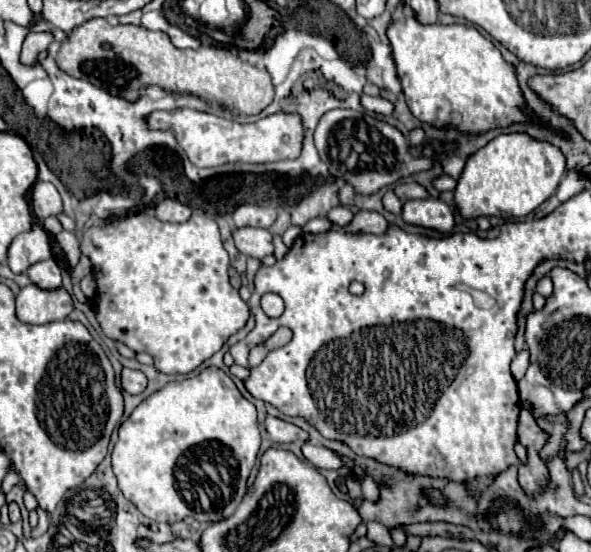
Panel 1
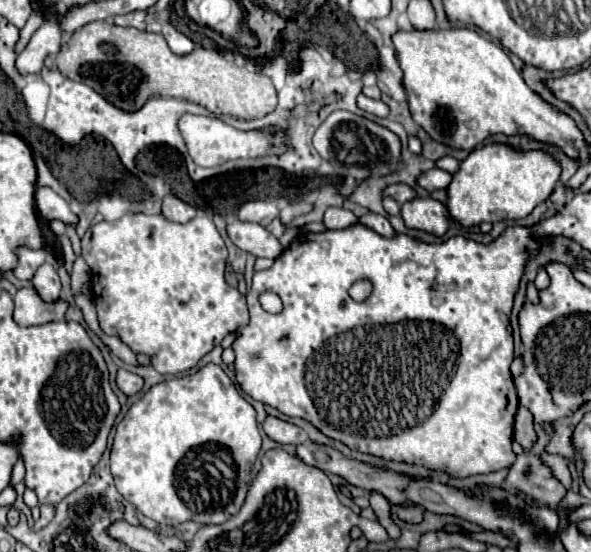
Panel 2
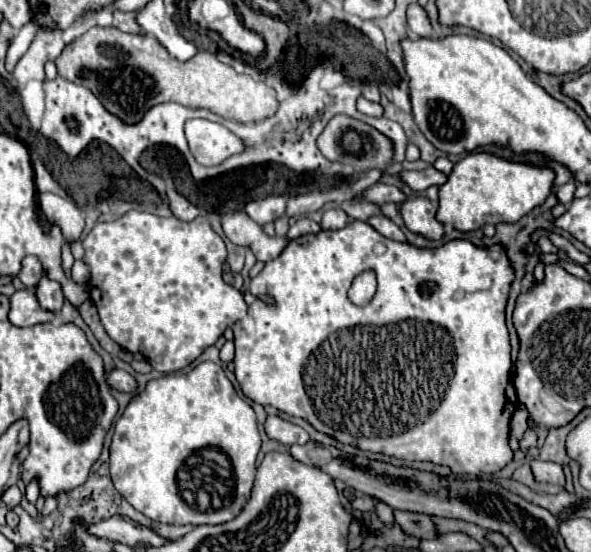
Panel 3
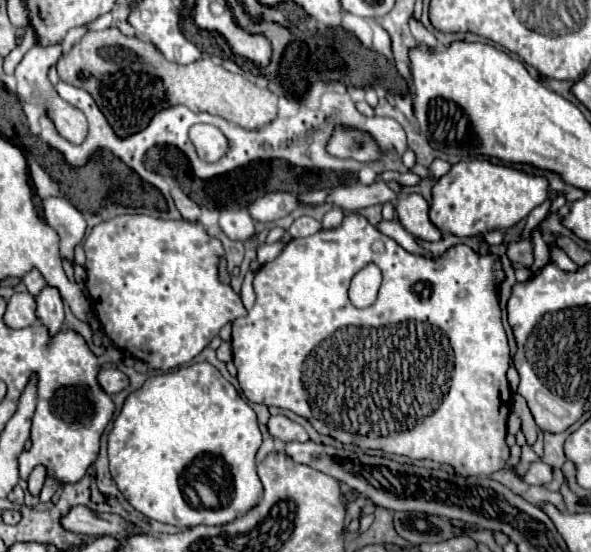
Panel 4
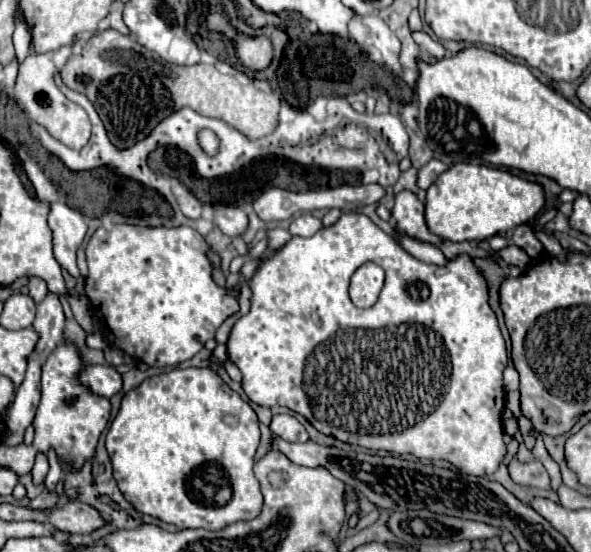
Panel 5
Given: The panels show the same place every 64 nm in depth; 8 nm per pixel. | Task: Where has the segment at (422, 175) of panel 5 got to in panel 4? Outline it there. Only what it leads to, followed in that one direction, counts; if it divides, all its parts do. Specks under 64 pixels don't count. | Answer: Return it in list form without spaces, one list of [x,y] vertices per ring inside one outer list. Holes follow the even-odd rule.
[[[434,160],[428,170],[430,170],[430,176],[432,176],[434,180],[438,180],[440,176],[444,176],[444,174],[450,170],[450,164],[448,164],[446,160]]]

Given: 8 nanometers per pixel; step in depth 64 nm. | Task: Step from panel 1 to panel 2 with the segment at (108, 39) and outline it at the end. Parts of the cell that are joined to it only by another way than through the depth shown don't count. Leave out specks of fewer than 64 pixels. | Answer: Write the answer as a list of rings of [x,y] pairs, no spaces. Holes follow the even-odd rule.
[[[90,22],[76,30],[56,56],[58,70],[70,80],[84,82],[110,104],[124,112],[140,110],[150,98],[180,98],[208,108],[212,114],[252,120],[270,114],[278,100],[268,76],[238,68],[216,50],[194,48],[188,56],[176,56],[160,34],[120,28],[106,22]]]

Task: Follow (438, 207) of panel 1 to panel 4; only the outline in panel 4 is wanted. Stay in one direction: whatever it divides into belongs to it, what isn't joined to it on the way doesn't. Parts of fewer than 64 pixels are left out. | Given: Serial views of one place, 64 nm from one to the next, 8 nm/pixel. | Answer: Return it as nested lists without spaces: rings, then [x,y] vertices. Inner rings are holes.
[[[418,194],[400,196],[396,204],[396,214],[400,224],[416,238],[426,242],[436,242],[442,238],[438,228],[432,228],[432,222],[428,220],[428,202]]]

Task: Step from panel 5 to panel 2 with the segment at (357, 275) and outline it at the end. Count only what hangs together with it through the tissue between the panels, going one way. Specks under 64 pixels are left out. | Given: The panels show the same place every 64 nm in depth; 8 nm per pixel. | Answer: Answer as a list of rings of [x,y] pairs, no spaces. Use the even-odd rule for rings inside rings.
[[[358,280],[358,282],[354,282],[352,288],[350,288],[350,296],[352,296],[356,302],[366,300],[366,298],[370,296],[370,292],[372,292],[372,284],[369,280]]]

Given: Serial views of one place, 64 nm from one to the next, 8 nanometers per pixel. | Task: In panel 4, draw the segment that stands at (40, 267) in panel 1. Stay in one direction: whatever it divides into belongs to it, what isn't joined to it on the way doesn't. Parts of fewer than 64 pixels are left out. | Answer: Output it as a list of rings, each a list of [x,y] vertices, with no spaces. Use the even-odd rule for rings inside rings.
[[[44,288],[40,296],[36,298],[36,318],[42,326],[48,328],[48,334],[54,336],[60,332],[62,322],[64,322],[64,308],[62,308],[62,298],[56,288]]]

